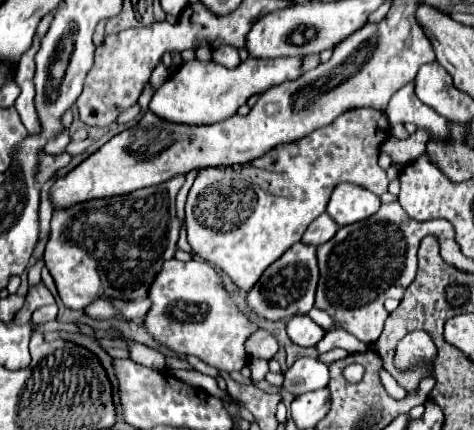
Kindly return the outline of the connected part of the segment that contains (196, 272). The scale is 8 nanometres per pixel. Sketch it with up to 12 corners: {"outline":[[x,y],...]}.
{"outline":[[166,261],[144,329],[228,373],[256,325],[218,273]]}

